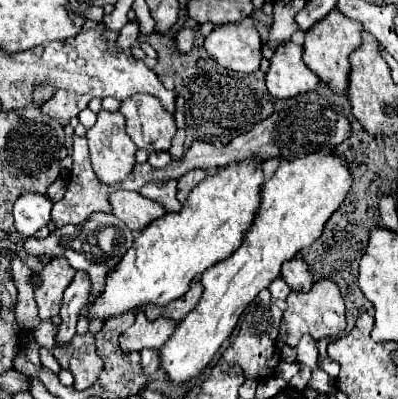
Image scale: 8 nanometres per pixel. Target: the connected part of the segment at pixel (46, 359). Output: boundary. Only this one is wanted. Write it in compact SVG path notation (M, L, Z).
M41 348L41 350L39 350L39 356L41 356L41 364L43 364L45 368L49 368L51 372L55 372L55 374L57 374L57 372L61 370L59 362L57 362L57 360L53 358L53 354L51 354L51 352L47 352L45 348Z

